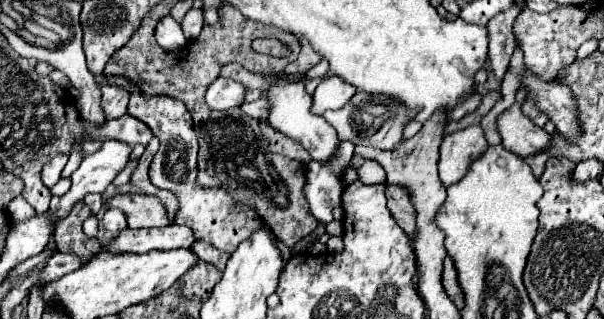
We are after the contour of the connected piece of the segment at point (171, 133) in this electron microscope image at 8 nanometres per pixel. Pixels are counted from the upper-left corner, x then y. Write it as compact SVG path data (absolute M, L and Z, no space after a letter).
M100 73L100 75L94 75L94 79L98 85L110 83L110 85L118 85L118 87L126 89L130 93L128 113L132 117L144 121L152 129L152 133L160 139L160 149L150 165L150 179L156 187L168 189L178 197L178 201L180 201L180 209L176 215L178 225L190 227L194 231L196 239L212 243L220 251L232 253L240 245L240 241L248 239L258 229L258 225L264 223L258 217L258 213L254 213L254 209L250 209L242 203L234 203L230 199L230 195L226 195L226 191L216 189L216 187L214 189L198 187L198 183L196 183L198 139L194 135L190 113L182 101L166 97L166 95L146 97L136 83L132 83L130 79L122 79L122 77L112 79L112 77L106 77L104 73Z

